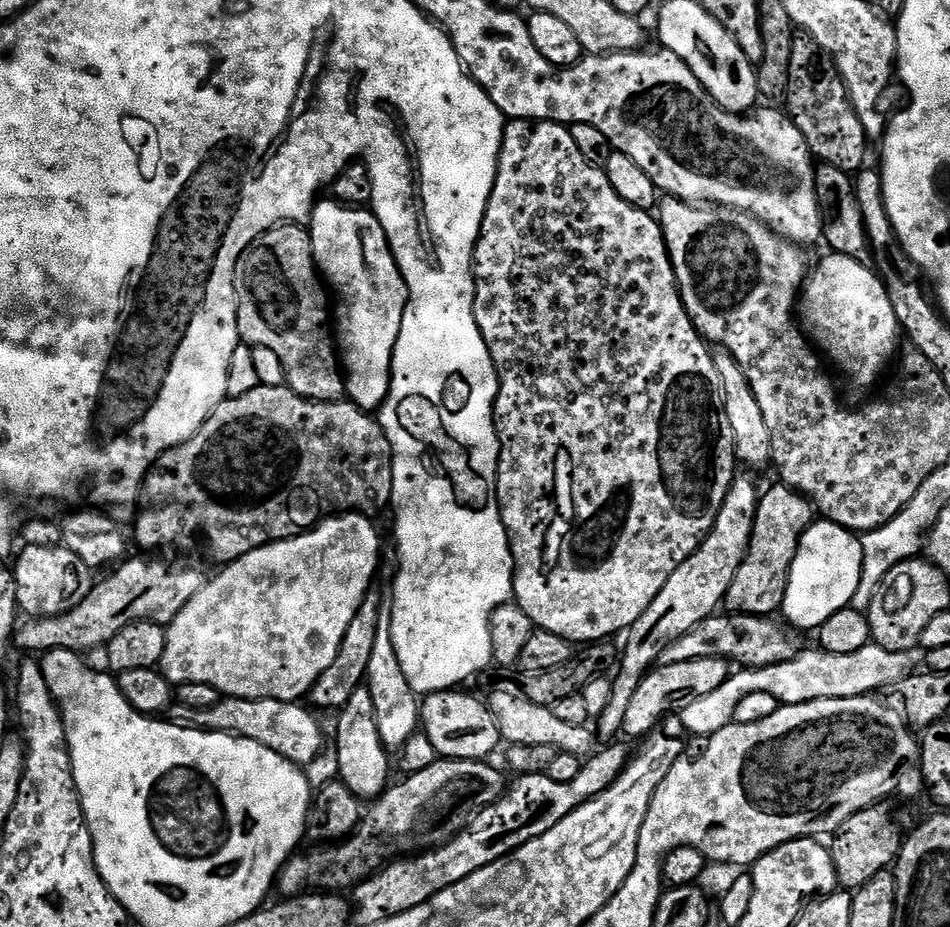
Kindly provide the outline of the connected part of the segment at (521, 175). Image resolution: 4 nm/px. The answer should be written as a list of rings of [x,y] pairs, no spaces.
[[[509,119],[504,125],[504,137],[500,147],[500,157],[498,158],[498,170],[496,171],[496,181],[494,190],[490,194],[490,202],[486,206],[486,214],[482,222],[480,237],[476,243],[476,258],[474,261],[474,271],[476,273],[476,301],[474,302],[474,318],[478,322],[478,330],[482,330],[482,338],[490,350],[490,358],[496,367],[496,373],[500,379],[500,389],[496,395],[496,433],[500,439],[500,461],[496,471],[496,497],[500,507],[500,517],[506,526],[508,535],[508,545],[512,548],[512,567],[514,575],[512,578],[512,591],[515,603],[530,614],[533,625],[536,628],[546,630],[550,634],[558,634],[566,638],[574,646],[587,646],[593,642],[604,642],[615,632],[627,633],[642,614],[658,598],[658,590],[666,586],[666,578],[686,562],[700,549],[700,542],[708,535],[718,518],[718,510],[722,510],[722,502],[730,490],[732,481],[738,475],[738,461],[736,459],[736,447],[734,446],[734,430],[730,430],[730,418],[726,418],[726,406],[724,396],[720,392],[720,379],[718,370],[714,366],[714,352],[706,343],[700,331],[694,326],[694,322],[686,314],[686,306],[680,297],[680,291],[676,285],[676,275],[672,260],[668,257],[668,247],[664,241],[664,231],[660,228],[659,219],[652,212],[643,212],[630,202],[618,198],[614,186],[610,186],[610,178],[606,178],[603,167],[586,162],[582,158],[582,150],[578,150],[578,145],[574,143],[571,127],[563,124],[556,124],[552,120],[513,120]]]

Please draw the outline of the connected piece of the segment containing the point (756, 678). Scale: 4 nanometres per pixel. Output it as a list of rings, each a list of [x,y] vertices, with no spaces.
[[[871,642],[854,654],[830,654],[823,650],[815,651],[801,651],[800,655],[795,656],[794,659],[774,666],[766,666],[755,670],[733,671],[728,680],[722,682],[722,686],[718,686],[718,690],[714,690],[714,694],[706,694],[706,698],[698,698],[679,709],[678,717],[680,716],[681,722],[684,723],[685,730],[693,732],[694,735],[701,736],[701,738],[713,736],[718,730],[722,730],[728,724],[733,723],[734,710],[738,706],[738,702],[742,702],[742,698],[746,698],[746,694],[754,694],[755,692],[774,694],[774,698],[780,704],[801,704],[802,702],[814,702],[826,698],[854,698],[855,696],[879,693],[881,691],[879,688],[884,688],[887,684],[892,683],[892,685],[895,685],[907,676],[913,675],[914,672],[911,660],[913,657],[909,653],[891,652]]]

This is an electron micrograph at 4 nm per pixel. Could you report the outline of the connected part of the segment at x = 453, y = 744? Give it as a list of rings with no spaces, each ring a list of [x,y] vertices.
[[[449,690],[447,692],[432,692],[429,696],[423,697],[420,706],[420,723],[422,732],[428,735],[428,744],[436,751],[437,757],[446,760],[483,760],[487,761],[488,756],[499,744],[502,744],[502,737],[494,714],[488,708],[483,699],[476,696],[467,696],[464,690]]]

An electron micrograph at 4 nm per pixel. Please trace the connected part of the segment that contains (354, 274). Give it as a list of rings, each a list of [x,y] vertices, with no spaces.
[[[332,198],[327,199],[321,199],[312,209],[312,249],[317,268],[326,277],[331,291],[335,295],[336,292],[340,295],[340,305],[337,308],[335,305],[334,308],[334,336],[338,341],[338,355],[342,361],[347,399],[372,414],[383,404],[390,390],[390,382],[394,375],[396,343],[408,305],[408,287],[376,213],[360,206],[349,206]]]

